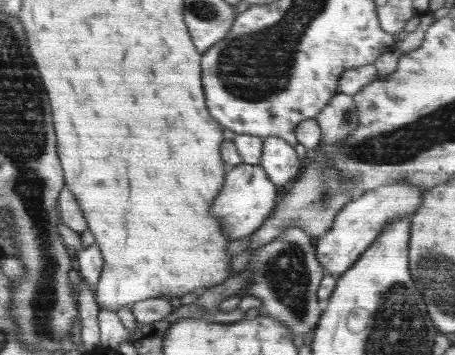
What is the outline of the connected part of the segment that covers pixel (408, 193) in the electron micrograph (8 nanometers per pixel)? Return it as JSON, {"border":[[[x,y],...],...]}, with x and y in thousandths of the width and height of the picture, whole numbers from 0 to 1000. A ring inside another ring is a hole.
{"border":[[[881,513],[879,518],[855,518],[837,524],[829,535],[811,535],[789,558],[767,569],[741,600],[736,631],[721,656],[701,668],[695,685],[695,727],[705,752],[721,763],[721,775],[743,783],[754,769],[774,758],[789,730],[800,718],[802,704],[835,665],[855,625],[877,614],[899,614],[916,597],[916,589],[932,572],[936,535]]]}

